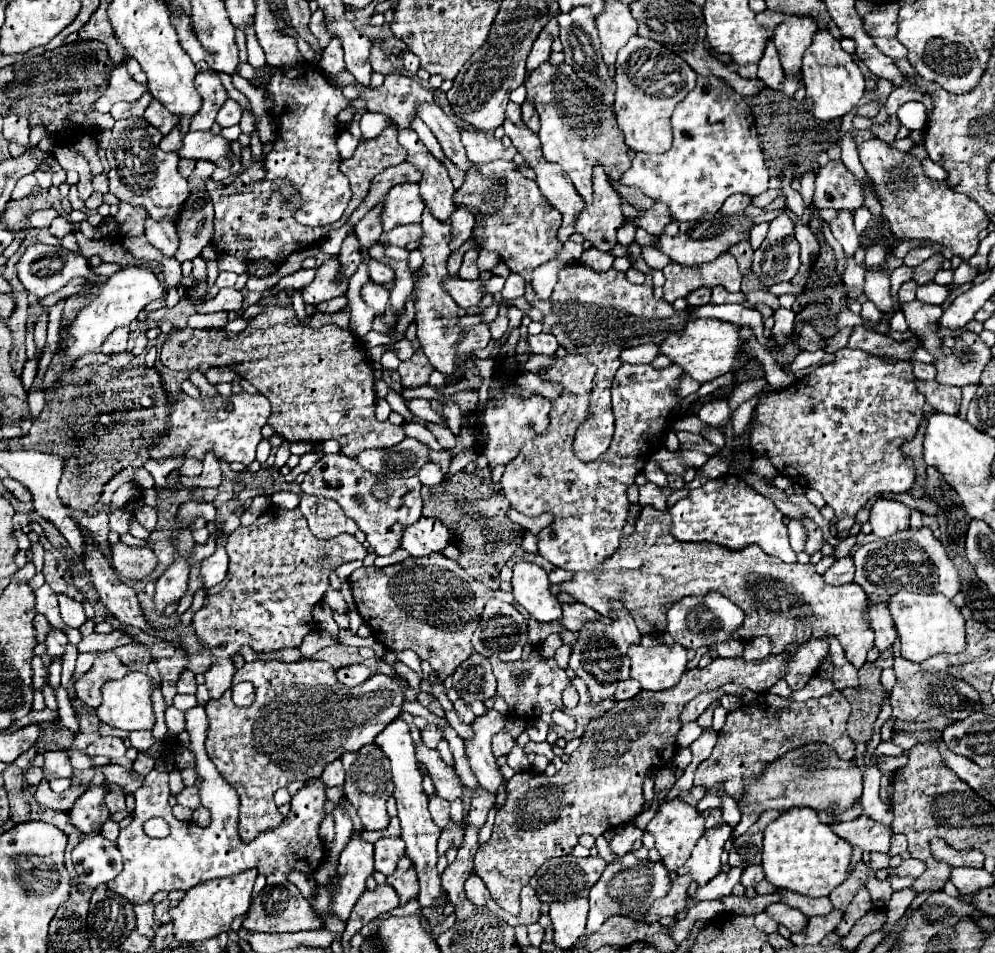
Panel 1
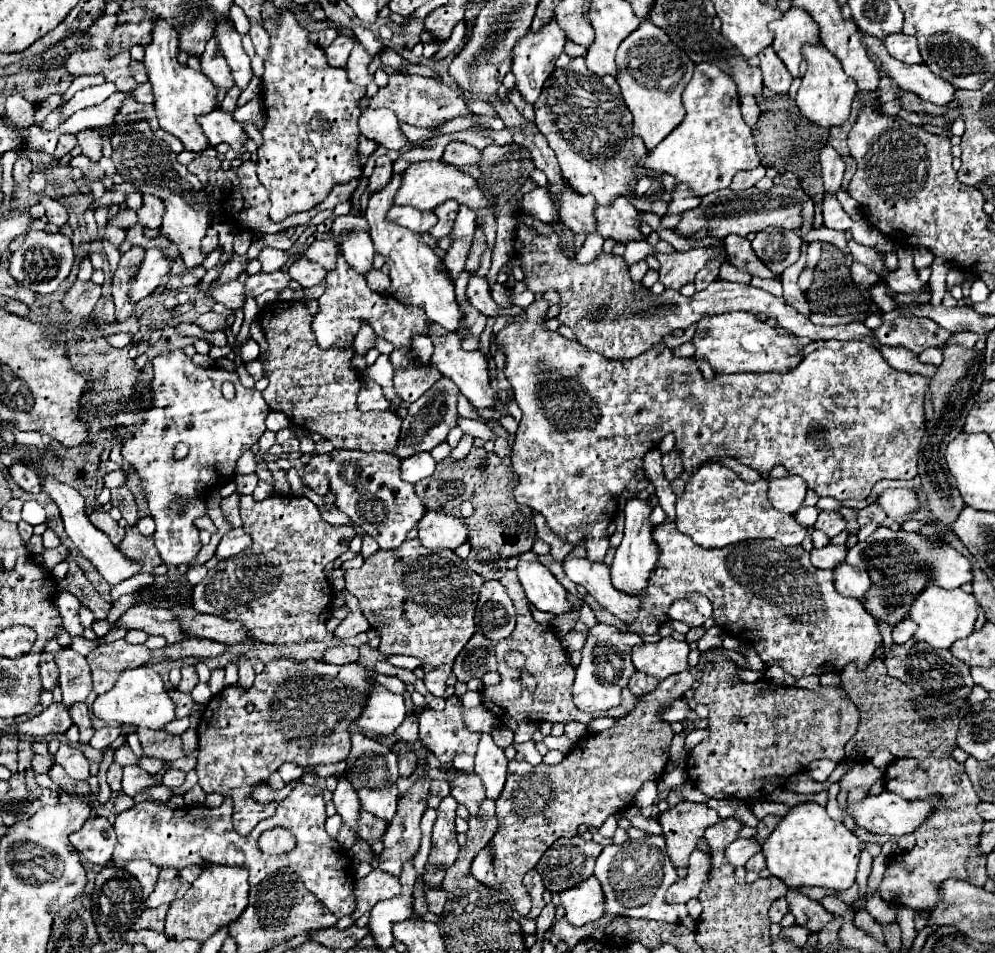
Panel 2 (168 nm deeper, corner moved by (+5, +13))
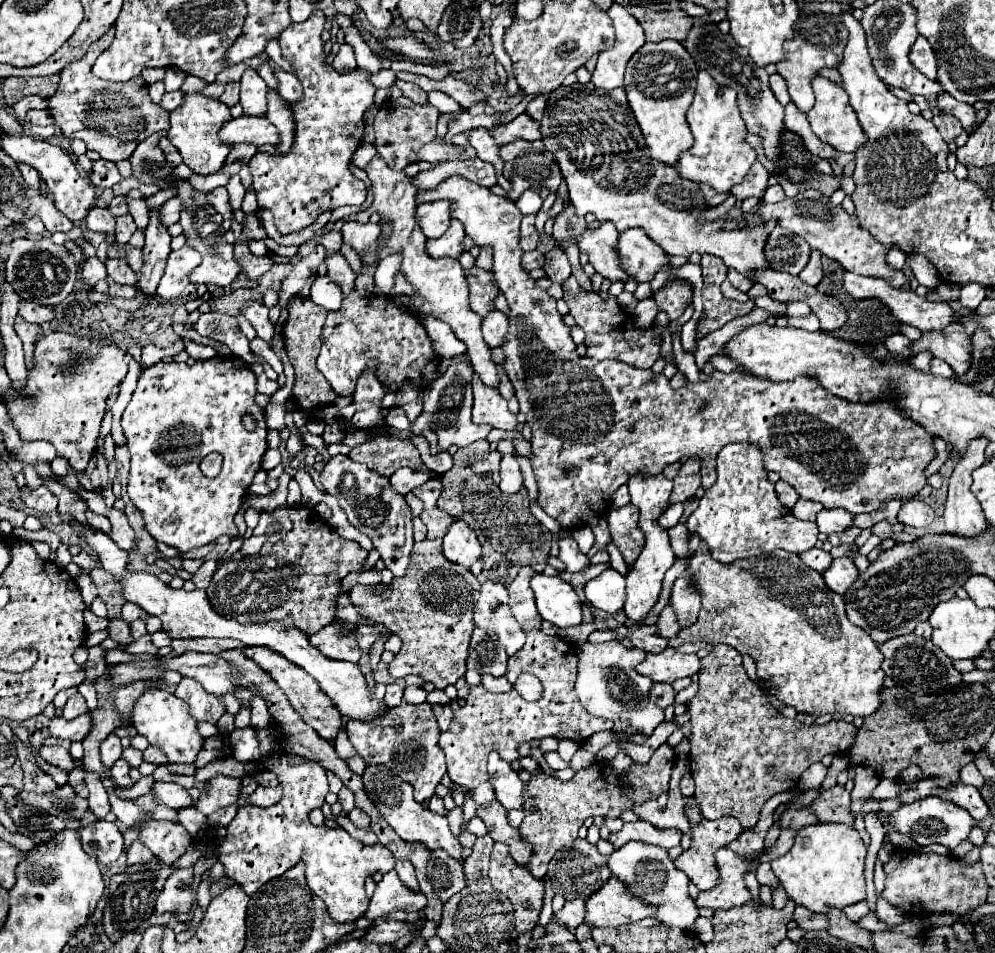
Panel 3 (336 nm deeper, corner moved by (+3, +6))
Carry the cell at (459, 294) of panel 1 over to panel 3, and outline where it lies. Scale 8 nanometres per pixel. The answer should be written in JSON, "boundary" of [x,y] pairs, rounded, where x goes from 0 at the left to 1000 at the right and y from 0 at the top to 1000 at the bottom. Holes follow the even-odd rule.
{"boundary":[[[495,325],[487,336],[485,336],[485,353],[487,359],[493,365],[502,365],[506,363],[508,355],[510,355],[510,344],[512,344],[512,336],[506,327]]]}

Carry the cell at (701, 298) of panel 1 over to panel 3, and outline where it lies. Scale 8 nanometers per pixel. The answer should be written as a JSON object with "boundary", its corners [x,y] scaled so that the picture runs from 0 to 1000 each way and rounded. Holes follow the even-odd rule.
{"boundary":[[[707,269],[705,281],[707,281],[709,298],[725,298],[727,294],[731,294],[731,279],[727,277],[725,271]]]}

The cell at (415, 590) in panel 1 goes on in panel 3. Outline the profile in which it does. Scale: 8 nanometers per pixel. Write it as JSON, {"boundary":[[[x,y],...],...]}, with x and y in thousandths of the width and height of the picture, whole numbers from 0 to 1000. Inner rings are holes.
{"boundary":[[[445,565],[417,569],[413,586],[415,586],[415,592],[411,596],[413,600],[405,607],[395,607],[393,619],[381,613],[381,623],[377,623],[377,617],[355,615],[351,625],[363,646],[373,648],[379,655],[385,655],[391,663],[399,665],[405,672],[403,684],[397,686],[397,693],[391,697],[391,707],[395,711],[407,711],[411,707],[419,707],[429,716],[437,718],[439,724],[445,724],[447,720],[457,718],[463,709],[467,709],[467,693],[469,693],[471,672],[475,661],[473,640],[477,627],[481,627],[481,609],[473,602],[471,596],[455,592],[445,583]]]}

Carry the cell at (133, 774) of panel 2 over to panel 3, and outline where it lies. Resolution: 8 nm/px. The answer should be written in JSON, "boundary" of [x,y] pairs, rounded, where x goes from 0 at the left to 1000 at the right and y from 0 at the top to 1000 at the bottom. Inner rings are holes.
{"boundary":[[[156,821],[154,823],[154,829],[152,829],[154,837],[170,848],[188,848],[188,846],[194,846],[194,837],[190,835],[188,827],[180,825],[180,823],[166,823],[166,821]]]}

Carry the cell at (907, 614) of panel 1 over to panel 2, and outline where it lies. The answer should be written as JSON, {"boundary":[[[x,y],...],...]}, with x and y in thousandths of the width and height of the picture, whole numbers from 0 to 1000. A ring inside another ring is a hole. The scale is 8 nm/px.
{"boundary":[[[934,614],[926,622],[922,622],[914,639],[914,650],[922,656],[918,671],[928,673],[940,681],[954,681],[958,673],[970,671],[978,662],[978,656],[982,650],[982,637],[984,635],[976,622],[970,622],[966,618],[950,620],[946,616]]]}

